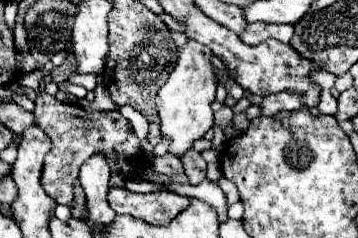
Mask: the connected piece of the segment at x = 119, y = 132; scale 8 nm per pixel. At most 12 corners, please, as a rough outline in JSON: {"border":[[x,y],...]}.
{"border":[[40,89],[34,125],[52,141],[42,187],[72,205],[80,165],[102,151],[110,185],[140,171],[118,111],[86,113]]}

